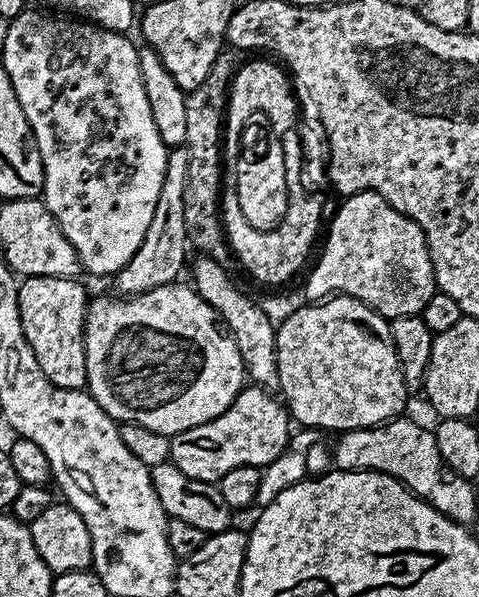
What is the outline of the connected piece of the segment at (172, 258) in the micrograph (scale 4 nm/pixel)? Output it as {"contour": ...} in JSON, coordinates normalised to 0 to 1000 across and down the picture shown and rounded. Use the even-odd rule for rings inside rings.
{"contour":[[[376,245],[351,253],[349,258],[349,283],[344,285],[344,305],[336,305],[336,327],[328,332],[328,345],[319,350],[319,372],[311,372],[311,385],[303,385],[303,399],[294,399],[294,412],[286,412],[286,425],[278,425],[278,432],[269,432],[269,439],[261,439],[261,446],[253,446],[253,452],[242,456],[236,464],[236,474],[251,497],[290,496],[296,489],[311,486],[328,486],[328,479],[344,479],[347,476],[363,476],[376,467],[374,462],[382,456],[382,441],[390,436],[390,422],[395,424],[395,404],[390,399],[390,380],[386,379],[386,312],[390,310],[390,280],[399,270],[399,256],[388,246]]]}

